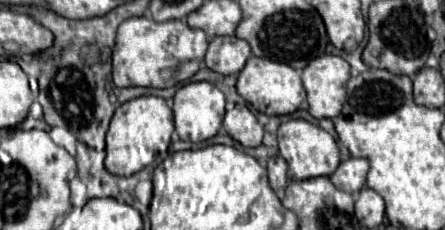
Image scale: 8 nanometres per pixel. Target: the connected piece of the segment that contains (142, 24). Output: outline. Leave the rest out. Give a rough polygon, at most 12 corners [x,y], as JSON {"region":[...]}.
{"region":[[130,17],[112,51],[116,87],[172,87],[208,49],[184,21]]}

